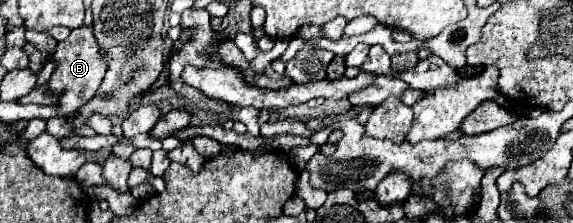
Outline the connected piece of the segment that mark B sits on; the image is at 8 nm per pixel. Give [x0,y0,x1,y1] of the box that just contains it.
[48,27,108,117]

